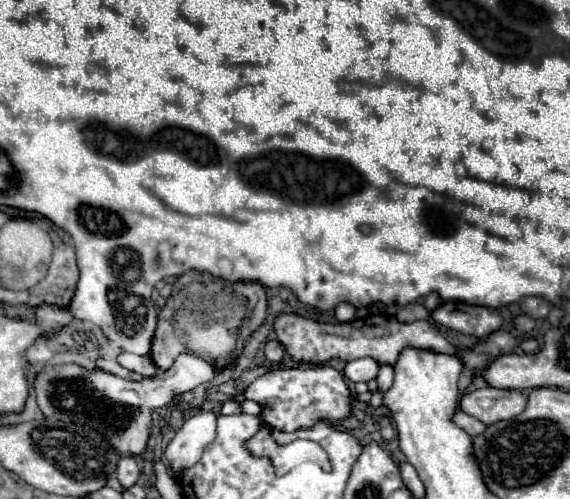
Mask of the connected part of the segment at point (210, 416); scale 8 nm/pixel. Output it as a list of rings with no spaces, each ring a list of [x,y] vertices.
[[[196,411],[192,417],[188,417],[164,453],[172,475],[180,477],[184,469],[196,465],[196,461],[200,461],[204,447],[214,439],[214,435],[216,435],[216,413]]]

